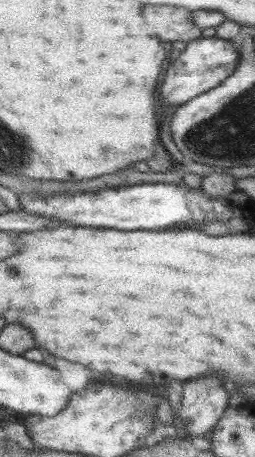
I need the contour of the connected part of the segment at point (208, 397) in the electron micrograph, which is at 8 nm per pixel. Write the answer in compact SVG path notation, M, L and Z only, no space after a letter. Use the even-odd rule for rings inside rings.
M197 377L185 381L181 388L181 408L177 415L190 437L206 437L223 415L231 399L229 387L219 377Z

